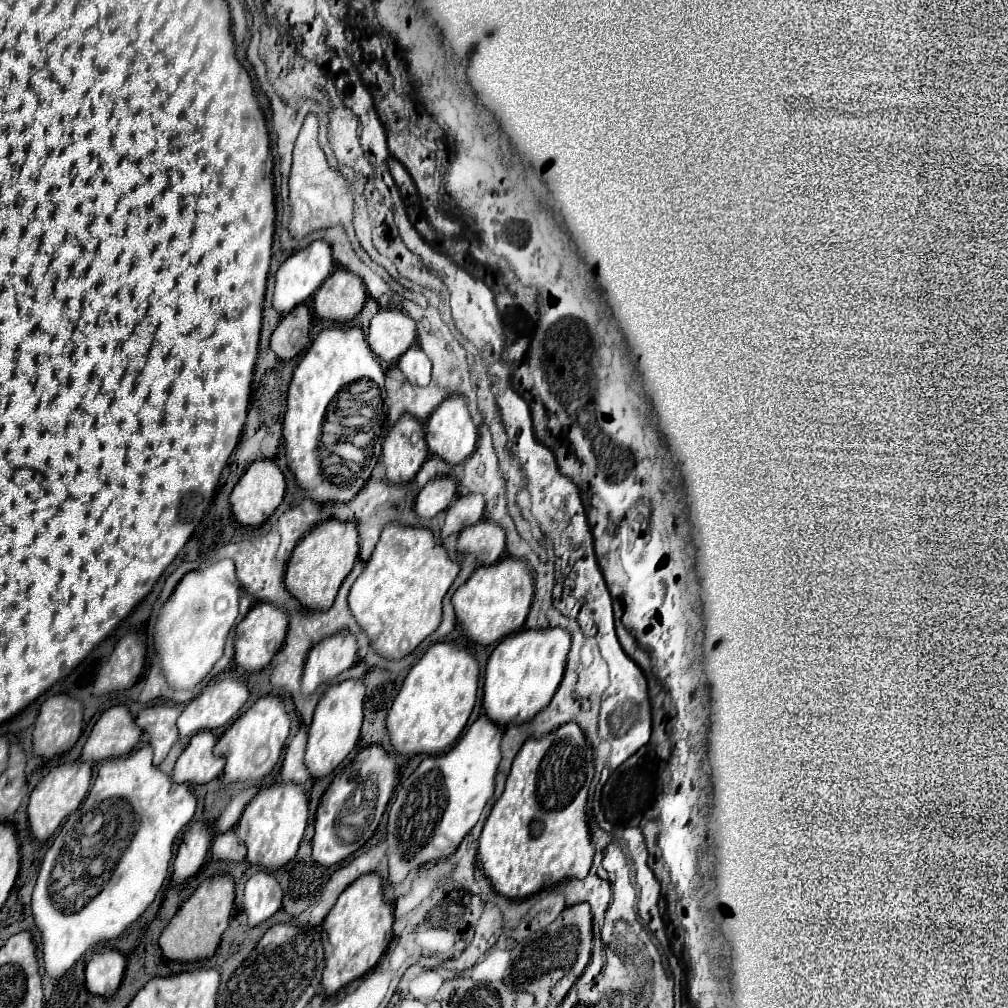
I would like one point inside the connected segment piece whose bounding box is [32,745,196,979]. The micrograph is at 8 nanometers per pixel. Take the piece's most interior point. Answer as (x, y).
(109, 860)

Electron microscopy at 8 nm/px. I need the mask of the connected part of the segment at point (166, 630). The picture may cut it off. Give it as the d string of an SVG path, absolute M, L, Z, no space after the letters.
M224 559L186 573L170 599L162 605L154 627L154 645L162 675L172 689L194 689L222 657L226 637L238 615L240 593L234 561Z

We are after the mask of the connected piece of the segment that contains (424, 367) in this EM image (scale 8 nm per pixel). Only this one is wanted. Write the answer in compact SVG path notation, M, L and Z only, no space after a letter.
M412 345L398 361L400 371L404 373L404 377L418 387L424 387L430 383L430 371L432 371L432 363L428 359L428 355L418 347Z

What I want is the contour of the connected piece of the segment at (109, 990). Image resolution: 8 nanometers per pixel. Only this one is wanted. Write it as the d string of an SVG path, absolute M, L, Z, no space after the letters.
M100 949L86 965L86 987L92 995L112 997L124 977L126 957L116 949Z

